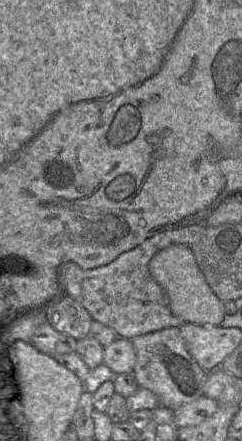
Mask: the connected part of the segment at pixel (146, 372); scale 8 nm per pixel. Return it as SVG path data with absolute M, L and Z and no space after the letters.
M178 327L164 328L136 336L130 340L135 348L133 375L139 387L152 391L160 406L172 412L203 395L208 372L203 370L188 352Z

